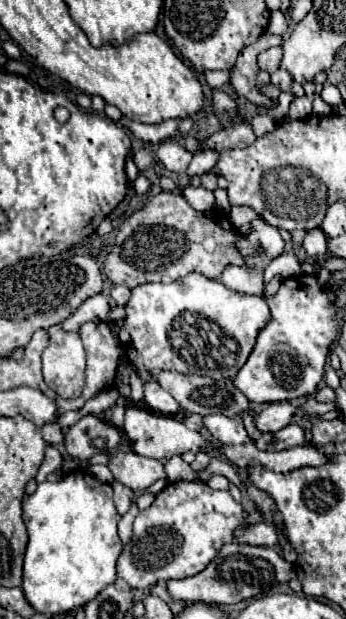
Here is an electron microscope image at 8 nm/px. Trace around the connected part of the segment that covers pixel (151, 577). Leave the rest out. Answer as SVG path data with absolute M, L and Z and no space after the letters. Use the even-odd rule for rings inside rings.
M172 482L168 484L148 506L138 514L134 520L134 534L128 544L124 544L124 550L118 558L118 578L122 578L130 588L152 588L160 580L180 580L194 576L202 572L210 560L218 554L218 550L224 544L230 544L234 540L234 530L242 524L244 510L242 506L230 496L226 490L212 490L208 484L196 484L196 482Z

